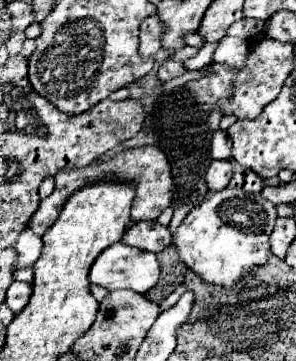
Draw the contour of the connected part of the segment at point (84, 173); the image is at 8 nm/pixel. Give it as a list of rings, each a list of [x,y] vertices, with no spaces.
[[[146,146],[146,148],[138,148],[138,150],[126,150],[126,152],[118,154],[118,156],[114,156],[112,160],[96,164],[96,166],[86,166],[86,168],[80,168],[80,170],[62,170],[62,172],[58,172],[56,174],[56,188],[54,188],[54,192],[48,198],[44,198],[40,202],[38,212],[34,212],[34,216],[32,216],[30,228],[38,236],[42,236],[50,228],[50,224],[58,218],[58,212],[60,212],[66,196],[70,196],[74,190],[82,188],[90,180],[102,180],[102,178],[124,178],[124,180],[134,180],[138,184],[136,196],[134,196],[134,202],[132,202],[132,220],[134,222],[156,220],[160,216],[160,212],[166,206],[172,204],[172,198],[174,198],[172,170],[170,170],[166,154],[160,148],[156,148],[156,146]]]

